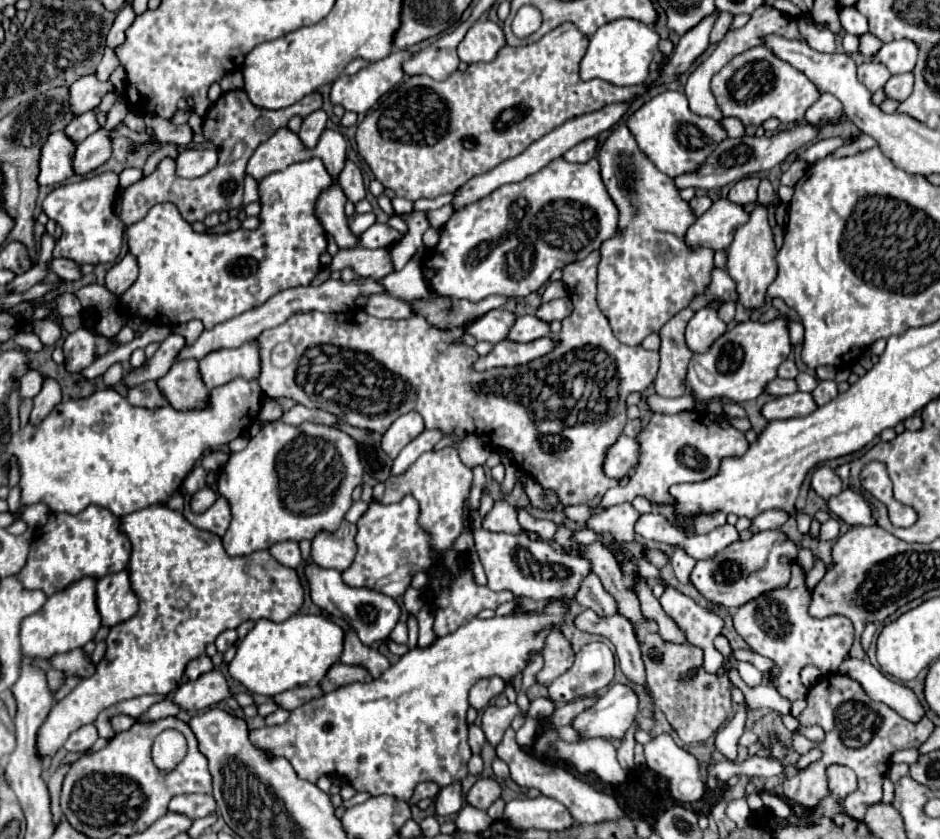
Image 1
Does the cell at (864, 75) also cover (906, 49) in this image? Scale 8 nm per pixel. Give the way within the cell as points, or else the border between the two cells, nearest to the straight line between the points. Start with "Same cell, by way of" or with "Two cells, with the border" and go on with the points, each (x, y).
Two cells, with the border (872, 60), (878, 63), (883, 63), (888, 68), (888, 71), (890, 71), (891, 75)

